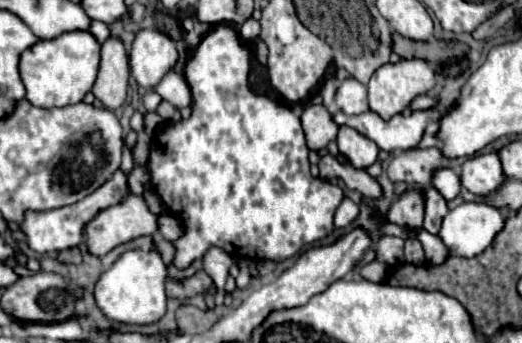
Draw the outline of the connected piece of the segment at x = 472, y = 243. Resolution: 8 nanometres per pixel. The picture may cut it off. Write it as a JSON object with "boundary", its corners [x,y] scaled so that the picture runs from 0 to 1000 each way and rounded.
{"boundary":[[[887,592],[849,633],[841,691],[860,743],[914,749],[937,720],[964,650],[967,633],[956,609],[929,592]]]}

